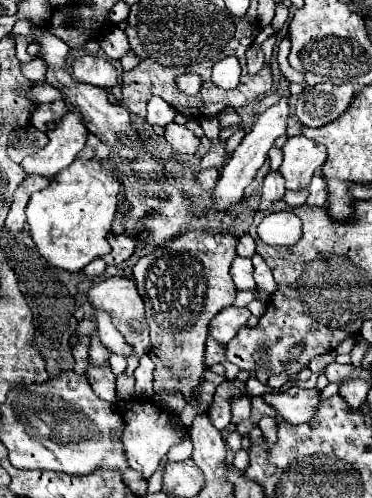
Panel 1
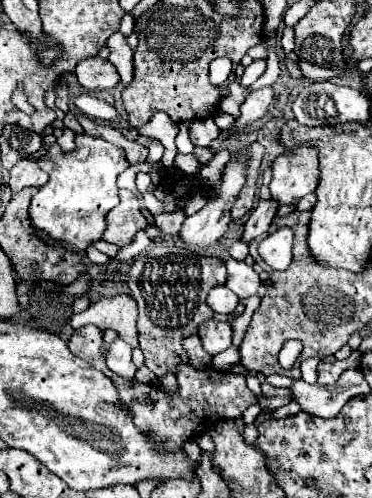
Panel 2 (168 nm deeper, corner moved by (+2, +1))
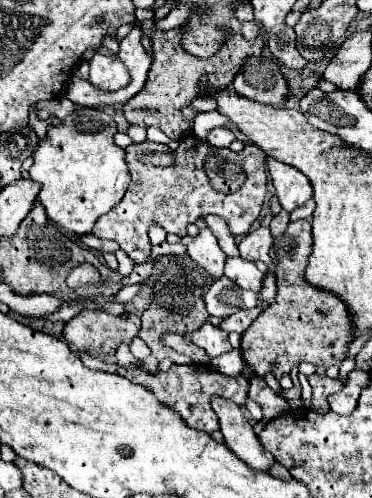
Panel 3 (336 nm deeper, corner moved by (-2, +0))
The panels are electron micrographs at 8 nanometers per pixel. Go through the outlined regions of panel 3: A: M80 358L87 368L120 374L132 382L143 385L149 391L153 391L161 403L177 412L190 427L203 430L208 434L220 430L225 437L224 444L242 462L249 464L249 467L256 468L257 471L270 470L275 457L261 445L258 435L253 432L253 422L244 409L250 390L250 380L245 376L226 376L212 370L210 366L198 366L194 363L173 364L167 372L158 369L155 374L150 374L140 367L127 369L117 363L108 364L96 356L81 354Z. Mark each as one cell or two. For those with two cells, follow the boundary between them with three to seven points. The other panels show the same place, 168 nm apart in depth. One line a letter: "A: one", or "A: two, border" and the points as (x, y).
A: two, border (243, 407), (230, 398), (215, 394), (210, 400), (210, 407), (217, 416), (220, 429)

